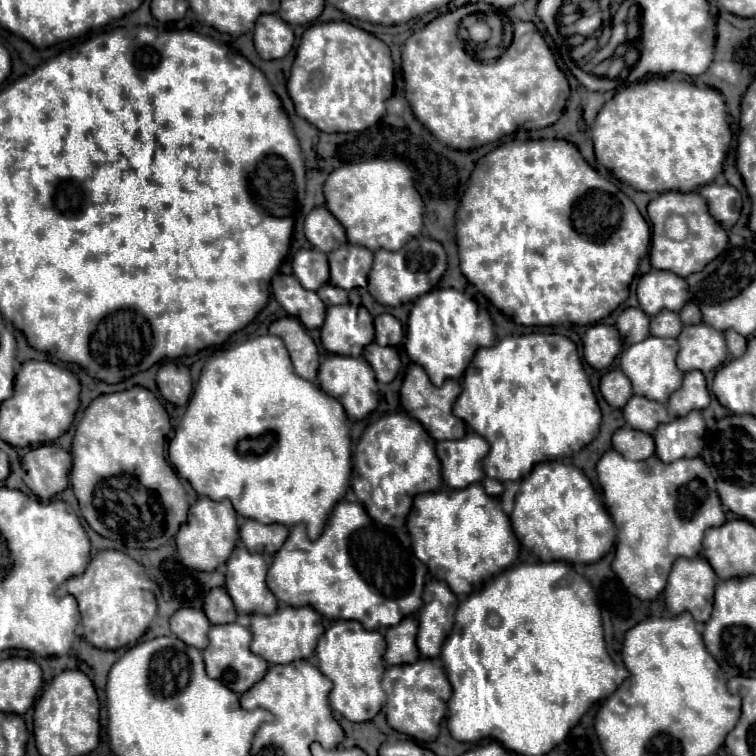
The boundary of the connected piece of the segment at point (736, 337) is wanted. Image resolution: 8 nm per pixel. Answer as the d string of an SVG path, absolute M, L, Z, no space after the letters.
M728 330L728 332L724 332L724 338L726 338L728 350L730 350L730 354L732 354L734 358L738 358L738 356L744 354L744 348L746 348L746 342L748 342L744 336L740 336L738 332Z

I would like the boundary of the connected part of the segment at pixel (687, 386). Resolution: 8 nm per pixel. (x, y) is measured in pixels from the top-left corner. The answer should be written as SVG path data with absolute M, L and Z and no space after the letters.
M686 372L684 384L668 400L670 416L686 416L692 410L704 410L710 404L710 394L702 372Z

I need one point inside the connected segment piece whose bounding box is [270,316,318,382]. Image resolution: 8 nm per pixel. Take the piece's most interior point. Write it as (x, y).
(303, 351)

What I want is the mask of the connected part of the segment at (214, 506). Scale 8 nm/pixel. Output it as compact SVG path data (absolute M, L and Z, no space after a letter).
M206 496L200 498L194 506L190 506L188 512L188 522L180 526L176 534L176 550L180 554L182 562L190 562L192 570L200 572L214 572L220 564L224 564L234 550L238 542L238 522L236 522L236 512L228 500L214 502L208 500Z

